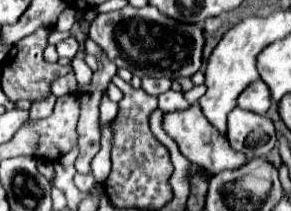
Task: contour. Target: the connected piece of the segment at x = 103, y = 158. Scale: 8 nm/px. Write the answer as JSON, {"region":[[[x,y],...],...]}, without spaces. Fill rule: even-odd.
{"region":[[[105,137],[101,139],[101,151],[95,155],[95,159],[91,161],[91,173],[99,183],[105,183],[105,179],[111,173],[111,159],[109,159],[109,151],[111,151],[111,141]]]}

